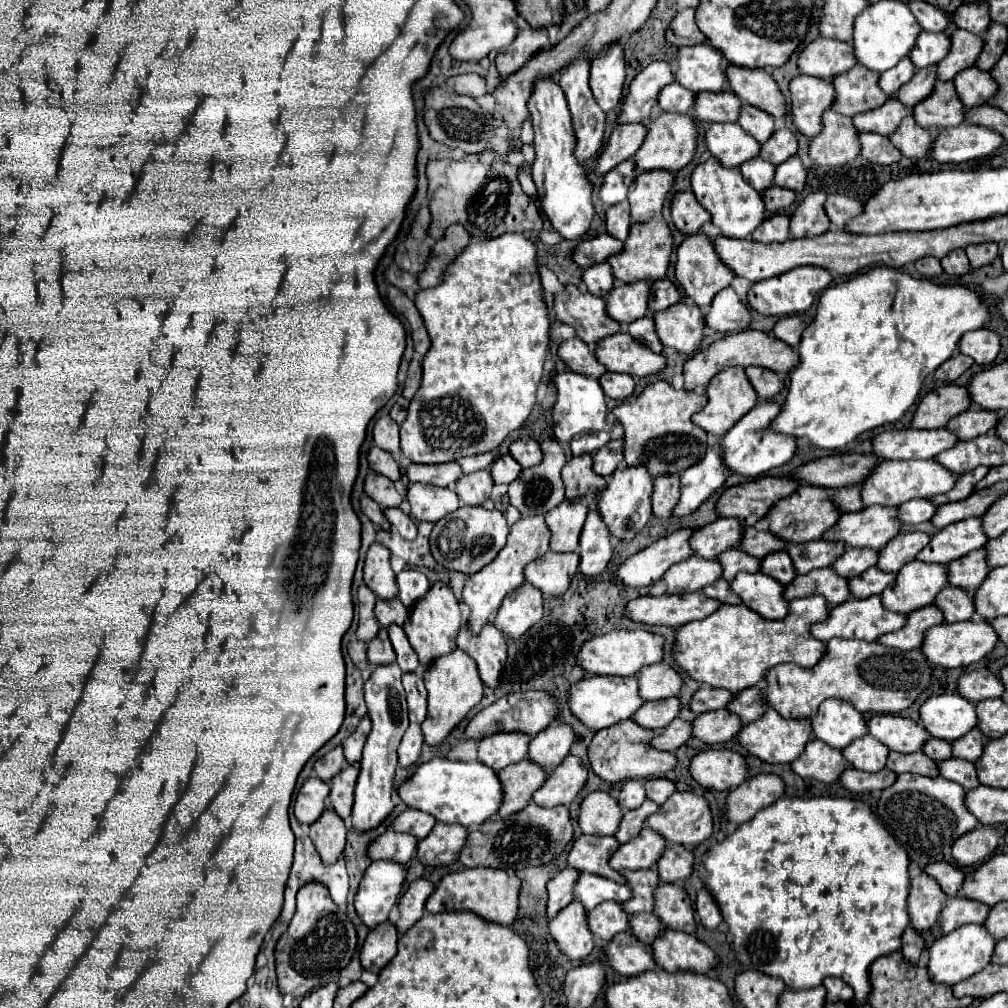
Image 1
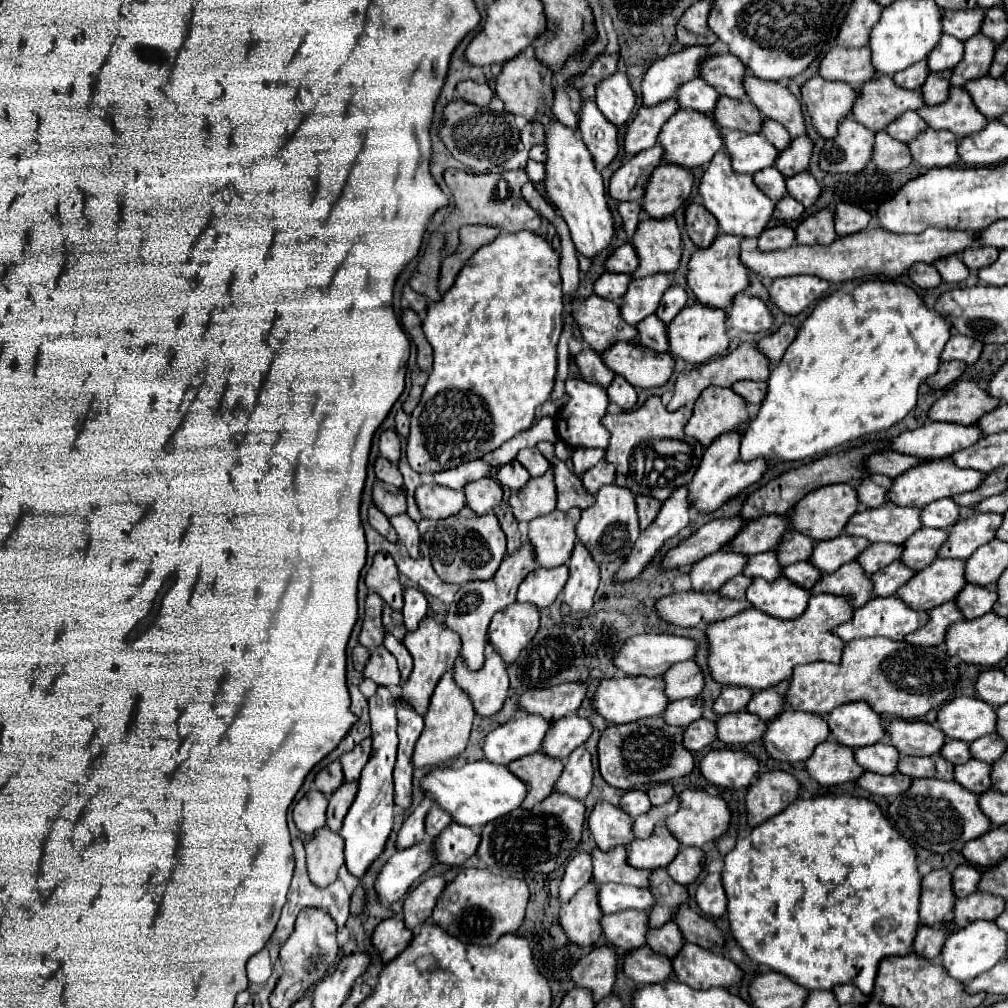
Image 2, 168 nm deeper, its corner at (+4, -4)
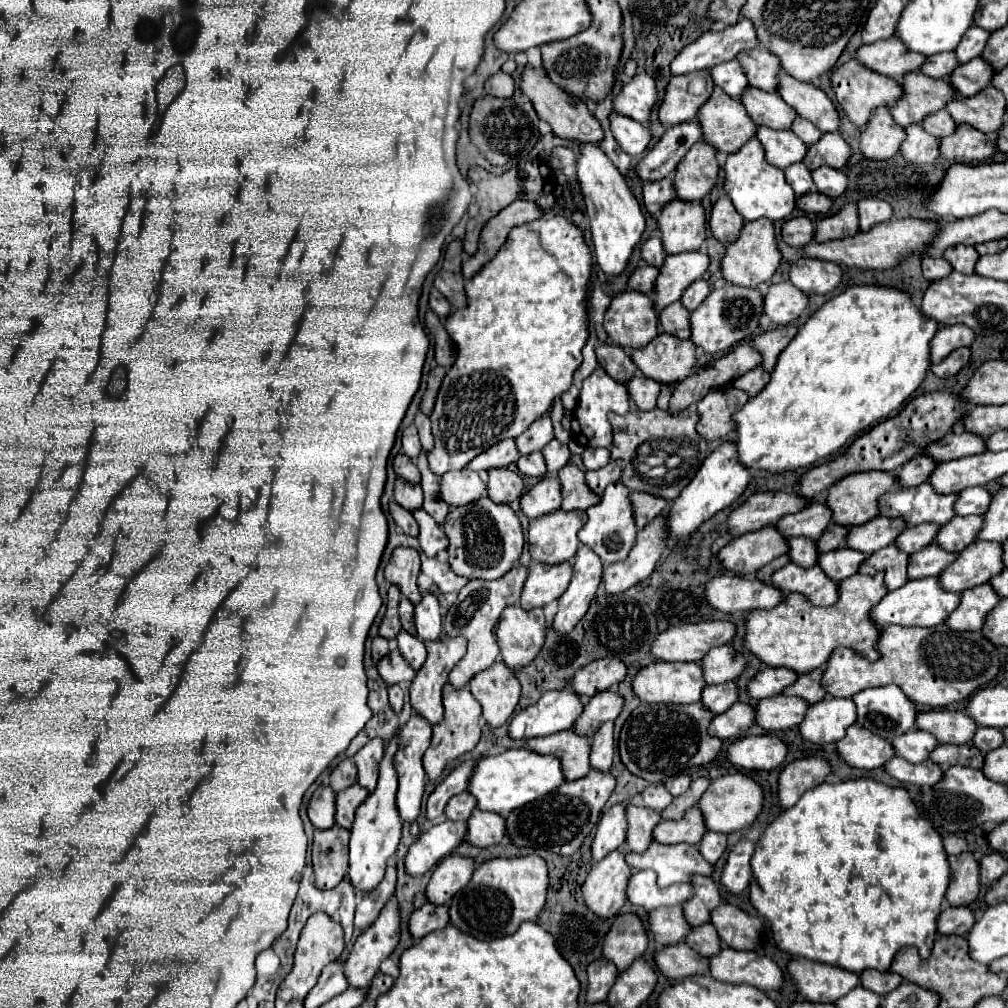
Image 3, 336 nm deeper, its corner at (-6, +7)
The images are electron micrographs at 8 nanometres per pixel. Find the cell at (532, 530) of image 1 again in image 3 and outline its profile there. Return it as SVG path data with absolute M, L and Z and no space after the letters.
M515 566L515 568L511 568L511 572L507 572L499 580L491 580L491 582L487 582L487 580L469 580L465 584L465 588L459 592L455 604L449 608L449 612L445 616L445 622L443 622L443 630L445 630L447 636L463 636L467 640L467 654L463 656L463 660L449 674L449 684L453 688L457 688L457 690L465 688L477 672L487 670L499 658L499 646L495 642L493 628L495 628L503 608L511 606L519 600L525 578L527 578L527 568Z

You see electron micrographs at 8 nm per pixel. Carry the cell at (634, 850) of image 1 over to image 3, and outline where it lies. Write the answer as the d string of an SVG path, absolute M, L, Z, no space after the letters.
M693 806L681 820L663 820L657 824L653 836L659 844L699 844L707 828L703 828L703 814L699 806Z

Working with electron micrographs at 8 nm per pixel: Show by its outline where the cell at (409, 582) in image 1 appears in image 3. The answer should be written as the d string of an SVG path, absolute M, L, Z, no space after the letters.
M425 594L423 600L415 606L415 626L417 626L417 634L423 642L441 640L443 630L441 630L439 602L433 594Z

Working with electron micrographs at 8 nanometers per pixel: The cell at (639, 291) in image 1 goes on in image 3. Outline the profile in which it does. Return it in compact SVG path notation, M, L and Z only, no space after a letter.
M681 252L667 256L665 266L655 282L655 308L661 312L665 306L677 302L685 288L699 280L709 268L709 254L705 252Z

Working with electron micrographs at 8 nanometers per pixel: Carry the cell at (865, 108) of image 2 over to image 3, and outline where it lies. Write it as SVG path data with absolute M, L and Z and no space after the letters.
M911 72L903 80L903 100L891 106L897 124L921 124L925 116L939 112L947 102L955 100L957 92L949 80L935 80L923 72Z

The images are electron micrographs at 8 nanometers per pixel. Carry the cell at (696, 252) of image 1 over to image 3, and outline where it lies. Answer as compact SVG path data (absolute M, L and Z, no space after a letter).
M759 218L755 222L747 222L743 226L737 242L729 244L727 254L723 258L723 264L721 264L721 270L723 270L723 278L727 282L737 284L737 286L757 288L761 282L767 282L775 274L779 264L781 264L781 252L779 252L777 240L775 240L773 220Z

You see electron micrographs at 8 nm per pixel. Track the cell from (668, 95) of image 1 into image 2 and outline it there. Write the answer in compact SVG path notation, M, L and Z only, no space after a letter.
M693 79L685 85L681 85L675 93L675 101L679 103L679 109L693 109L693 111L701 111L701 113L713 111L717 97L719 97L717 91L701 79Z

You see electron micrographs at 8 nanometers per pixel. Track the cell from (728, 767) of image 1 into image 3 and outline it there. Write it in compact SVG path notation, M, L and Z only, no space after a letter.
M745 736L729 746L727 758L745 770L773 770L787 756L787 744L777 736Z

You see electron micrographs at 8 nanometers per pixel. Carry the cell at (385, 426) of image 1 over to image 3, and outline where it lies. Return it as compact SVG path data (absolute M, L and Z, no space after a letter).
M413 424L403 430L403 452L411 460L417 460L417 456L421 452L421 442L419 442L419 436L417 436L417 428Z

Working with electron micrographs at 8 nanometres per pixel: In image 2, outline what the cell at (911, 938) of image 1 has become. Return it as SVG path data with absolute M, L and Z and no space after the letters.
M919 925L917 935L913 939L913 951L917 955L921 955L923 959L935 961L941 953L943 941L945 941L945 931L943 929L933 929L933 927Z

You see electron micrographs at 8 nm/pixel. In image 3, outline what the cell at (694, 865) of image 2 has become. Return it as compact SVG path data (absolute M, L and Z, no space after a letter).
M705 832L703 840L699 842L699 850L703 852L703 858L711 864L715 864L721 858L725 848L727 848L727 836L721 832Z

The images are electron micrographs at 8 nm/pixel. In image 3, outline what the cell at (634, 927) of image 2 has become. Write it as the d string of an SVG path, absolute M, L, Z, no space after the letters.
M663 906L651 910L649 928L659 946L673 946L685 942L693 926L685 920L681 906Z

